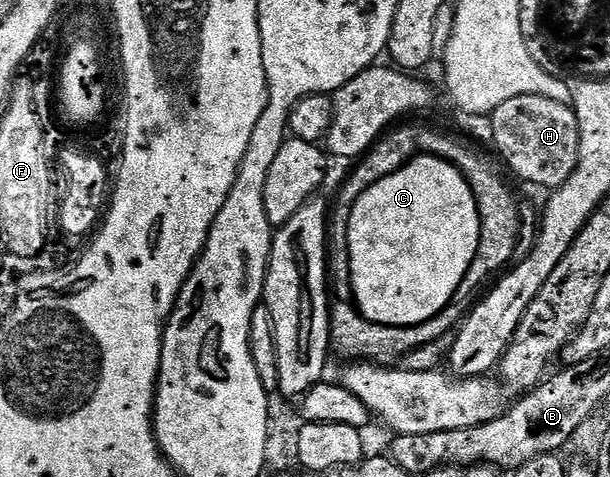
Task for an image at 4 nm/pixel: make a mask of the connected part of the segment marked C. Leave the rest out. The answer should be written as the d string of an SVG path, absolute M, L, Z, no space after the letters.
M424 154L414 158L409 165L401 167L393 176L385 176L385 180L377 180L373 188L369 188L353 204L353 212L349 216L349 268L351 269L351 293L355 309L367 320L377 325L415 326L431 318L435 318L443 309L451 305L451 297L457 292L465 272L469 272L469 264L473 264L473 256L477 256L479 243L479 213L477 200L465 180L465 176L451 162L444 158L434 158L432 154Z

